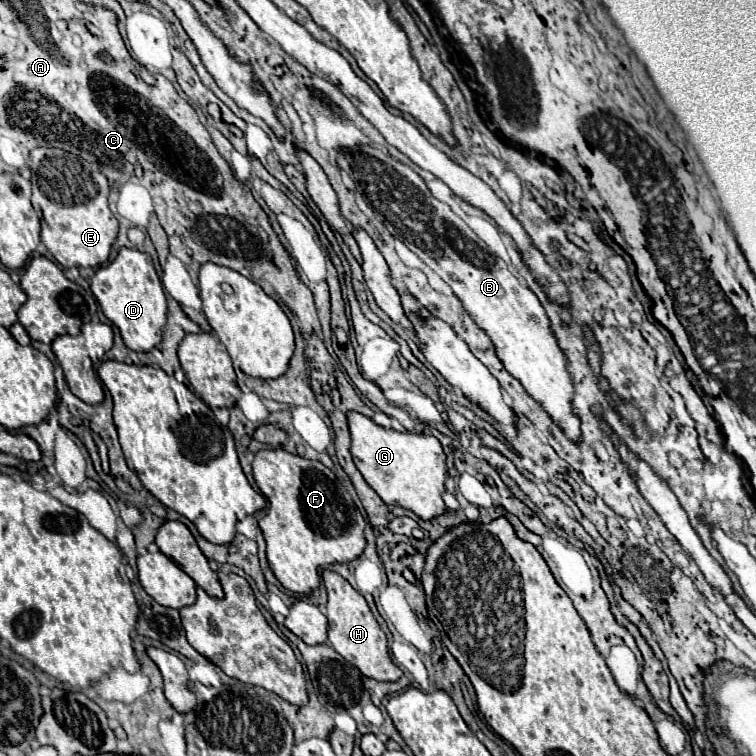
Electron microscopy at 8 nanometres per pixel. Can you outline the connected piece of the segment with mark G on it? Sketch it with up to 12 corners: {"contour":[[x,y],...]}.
{"contour":[[348,414],[352,458],[386,504],[446,512],[434,436]]}

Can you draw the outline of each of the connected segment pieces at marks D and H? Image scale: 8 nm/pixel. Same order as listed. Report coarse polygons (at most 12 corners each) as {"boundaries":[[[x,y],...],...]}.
{"boundaries":[[[120,248],[90,288],[130,350],[162,340],[166,296],[144,252]],[[322,572],[328,640],[364,676],[402,678],[386,634],[346,578]]]}

